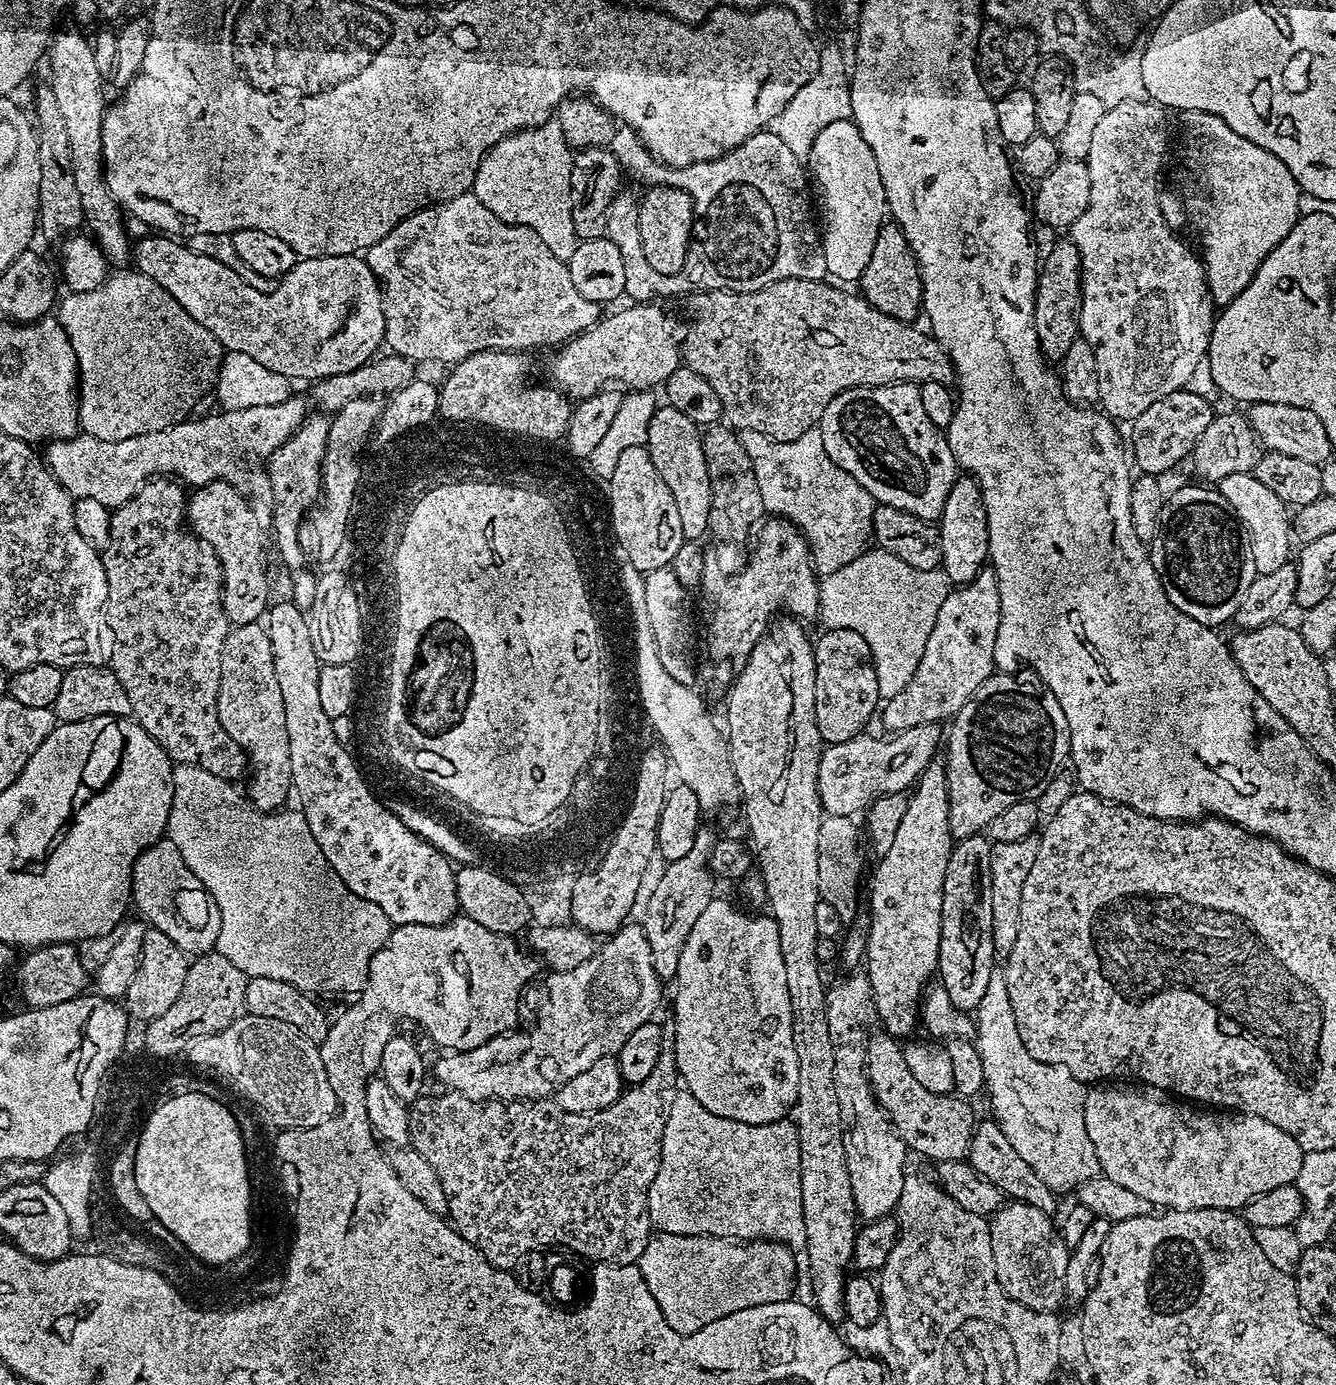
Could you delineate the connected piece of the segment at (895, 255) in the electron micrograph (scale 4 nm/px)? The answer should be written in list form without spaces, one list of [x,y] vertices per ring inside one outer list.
[[[885,222],[878,230],[878,242],[874,242],[870,262],[860,275],[858,288],[863,299],[890,318],[912,322],[917,319],[916,315],[918,317],[921,315],[924,287],[920,267],[914,258],[914,250],[910,250],[910,242],[906,242],[906,234],[902,234],[902,230],[895,222]]]

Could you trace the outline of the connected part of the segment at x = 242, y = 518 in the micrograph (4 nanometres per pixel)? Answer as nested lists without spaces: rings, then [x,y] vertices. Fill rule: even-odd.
[[[215,480],[209,484],[201,484],[191,493],[186,513],[188,527],[203,540],[210,542],[210,546],[214,546],[218,554],[224,571],[224,609],[228,615],[228,623],[232,626],[257,623],[270,607],[268,572],[264,569],[268,564],[268,548],[264,545],[264,528],[260,525],[255,510],[248,505],[247,498],[240,491],[241,489],[229,480]]]

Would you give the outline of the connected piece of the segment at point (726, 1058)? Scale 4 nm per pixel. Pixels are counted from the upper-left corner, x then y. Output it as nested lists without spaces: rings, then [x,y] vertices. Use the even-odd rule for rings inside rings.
[[[714,898],[706,911],[694,922],[694,930],[690,930],[690,938],[686,938],[686,946],[682,946],[682,958],[678,958],[678,970],[674,977],[676,984],[676,1061],[680,1071],[683,1087],[710,1110],[710,1114],[718,1114],[718,1118],[730,1118],[734,1122],[746,1124],[769,1124],[775,1120],[785,1119],[795,1109],[798,1098],[798,1054],[794,1051],[794,1026],[790,1008],[790,990],[786,986],[786,962],[782,960],[782,942],[776,921],[771,915],[747,916],[739,912],[728,900]]]

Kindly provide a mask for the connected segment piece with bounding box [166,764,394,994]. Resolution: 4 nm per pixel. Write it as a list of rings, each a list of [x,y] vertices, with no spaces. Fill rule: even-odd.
[[[176,764],[173,767],[174,774],[174,802],[170,806],[170,818],[168,819],[168,831],[166,838],[178,846],[178,851],[182,853],[182,859],[186,861],[186,866],[202,878],[202,886],[206,886],[208,895],[212,897],[212,902],[218,906],[222,914],[222,926],[218,930],[215,951],[222,954],[222,958],[230,958],[238,970],[242,970],[248,977],[257,976],[258,978],[278,978],[278,982],[290,982],[290,986],[301,988],[303,992],[317,994],[325,988],[328,992],[352,992],[359,993],[365,982],[368,980],[370,962],[374,954],[388,940],[388,935],[392,933],[393,924],[374,902],[366,902],[366,898],[358,898],[334,874],[330,862],[326,862],[326,854],[322,854],[322,849],[318,847],[318,842],[314,842],[314,834],[310,834],[310,826],[306,822],[304,813],[299,810],[277,810],[274,812],[260,812],[252,807],[246,799],[245,793],[236,789],[237,785],[231,780],[218,778],[218,774],[210,774],[210,770],[202,770],[202,766],[193,764]]]

